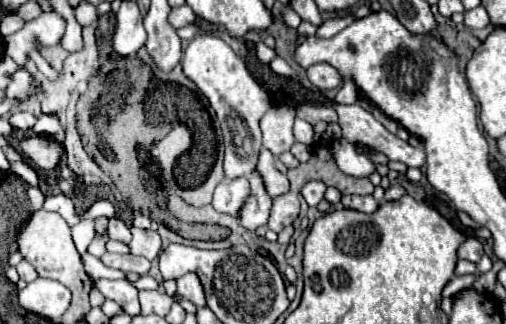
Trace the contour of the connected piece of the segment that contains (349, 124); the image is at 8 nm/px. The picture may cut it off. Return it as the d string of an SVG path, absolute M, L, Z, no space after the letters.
M334 106L338 112L338 124L342 128L342 136L356 144L364 142L378 152L386 154L390 160L400 160L410 168L426 166L426 154L422 148L414 148L398 136L390 134L370 112L362 106Z

